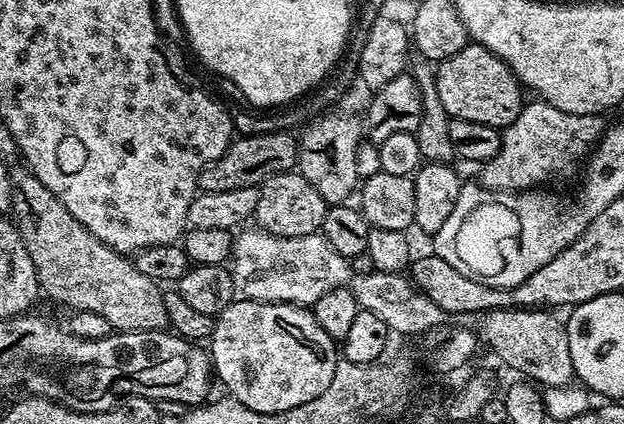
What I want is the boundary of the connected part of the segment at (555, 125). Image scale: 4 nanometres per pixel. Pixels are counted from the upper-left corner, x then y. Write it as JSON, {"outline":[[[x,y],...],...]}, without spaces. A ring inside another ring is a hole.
{"outline":[[[533,100],[530,106],[529,103],[522,105],[519,116],[501,130],[501,147],[497,155],[480,167],[480,185],[494,192],[524,192],[540,187],[540,182],[549,182],[567,173],[569,166],[575,165],[581,157],[584,159],[605,133],[605,120],[595,114],[563,112],[550,102],[540,100]]]}

